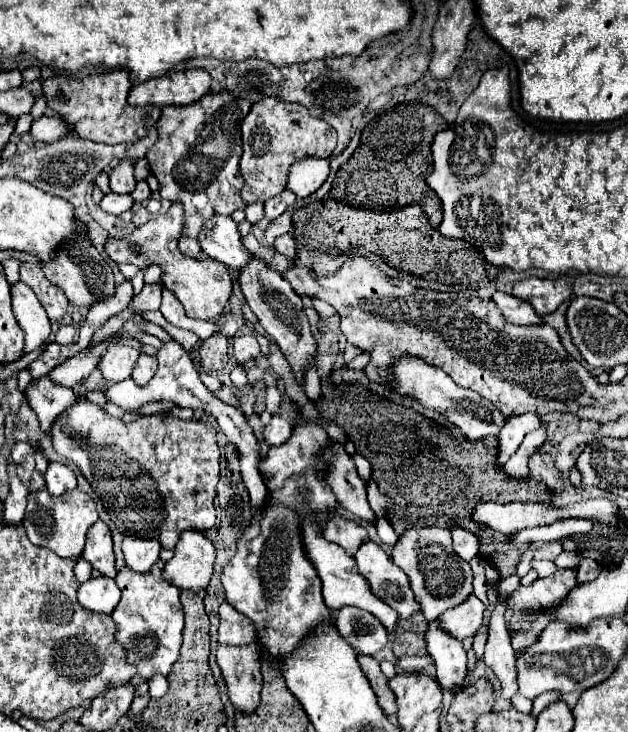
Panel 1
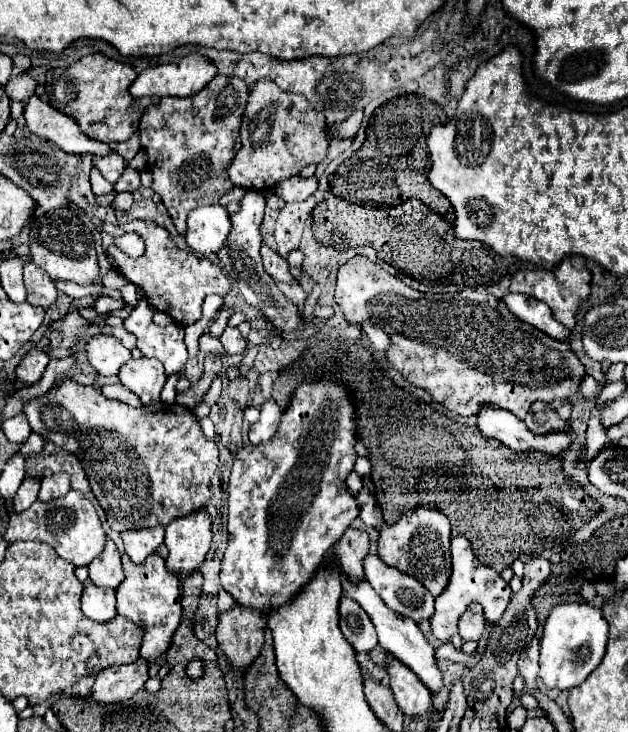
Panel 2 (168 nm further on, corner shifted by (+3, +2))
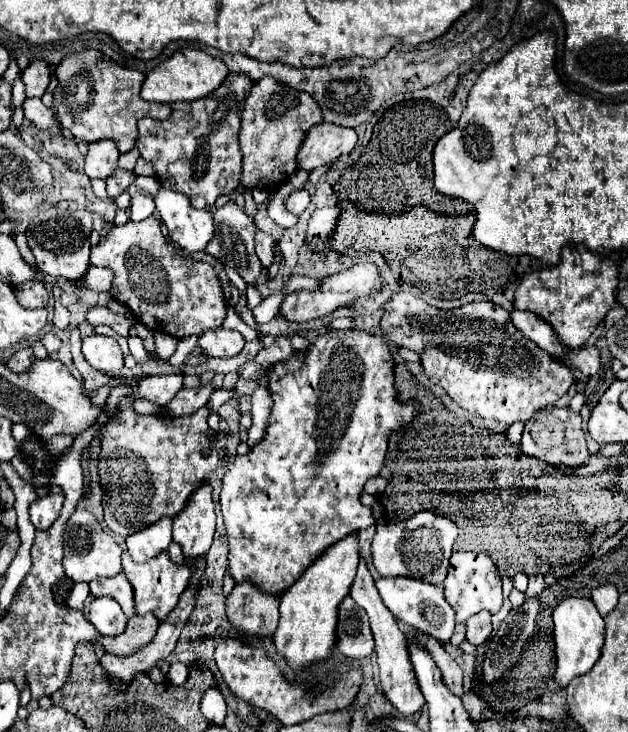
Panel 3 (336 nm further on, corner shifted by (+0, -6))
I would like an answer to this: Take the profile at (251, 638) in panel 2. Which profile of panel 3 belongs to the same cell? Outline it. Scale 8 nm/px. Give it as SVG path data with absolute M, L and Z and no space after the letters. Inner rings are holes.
M245 580L227 596L227 616L241 632L271 636L279 622L279 596L267 596Z

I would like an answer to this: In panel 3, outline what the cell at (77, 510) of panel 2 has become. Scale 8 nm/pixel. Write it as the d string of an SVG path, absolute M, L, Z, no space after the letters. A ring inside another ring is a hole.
M75 510L75 514L69 518L69 530L71 540L63 540L65 546L65 558L63 558L63 568L65 574L73 582L91 582L95 578L105 578L105 576L117 576L121 568L121 546L115 542L113 536L103 532L95 516L87 510Z

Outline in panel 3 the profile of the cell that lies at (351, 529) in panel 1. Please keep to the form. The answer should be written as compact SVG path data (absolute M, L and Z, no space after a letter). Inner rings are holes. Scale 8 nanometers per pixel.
M365 560L359 562L359 570L357 570L357 576L355 576L355 582L351 586L351 598L361 606L365 608L367 616L369 616L369 622L371 622L371 630L373 630L373 636L375 636L375 652L377 652L377 664L379 664L379 670L381 670L381 688L385 692L385 696L389 698L389 702L405 716L411 716L415 712L419 712L425 704L425 698L419 690L419 684L417 684L417 678L415 678L415 672L411 668L411 662L407 658L407 638L405 634L399 630L395 618L391 616L391 612L385 608L385 604L381 602L381 596L375 588L375 582L365 566Z

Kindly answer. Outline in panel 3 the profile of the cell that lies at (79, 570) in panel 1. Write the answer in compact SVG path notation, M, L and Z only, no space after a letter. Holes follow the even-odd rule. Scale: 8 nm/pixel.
M75 584L67 596L67 606L71 606L71 610L85 610L85 600L89 596L89 584Z

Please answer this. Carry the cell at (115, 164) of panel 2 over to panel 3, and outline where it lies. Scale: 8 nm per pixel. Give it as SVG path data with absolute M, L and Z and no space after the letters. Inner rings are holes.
M99 140L95 144L89 144L89 150L85 154L85 174L89 178L109 178L111 172L117 166L119 150L113 140Z

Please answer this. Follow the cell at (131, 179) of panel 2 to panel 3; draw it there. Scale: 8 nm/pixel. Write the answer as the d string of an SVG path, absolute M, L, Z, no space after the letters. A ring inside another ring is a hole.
M115 168L115 172L105 182L107 182L107 194L111 198L117 198L121 192L125 192L135 182L135 174L121 170L121 168Z

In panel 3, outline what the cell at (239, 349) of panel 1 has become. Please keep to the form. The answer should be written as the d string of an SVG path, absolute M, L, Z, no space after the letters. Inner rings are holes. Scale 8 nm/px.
M225 328L207 330L197 340L201 352L205 356L215 356L215 358L231 358L239 354L245 344L247 344L245 338L237 330L225 330Z

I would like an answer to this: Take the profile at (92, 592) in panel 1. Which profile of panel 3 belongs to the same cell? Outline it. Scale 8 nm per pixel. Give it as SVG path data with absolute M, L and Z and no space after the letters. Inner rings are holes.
M95 598L89 608L89 622L101 636L119 636L127 626L127 616L111 598Z

